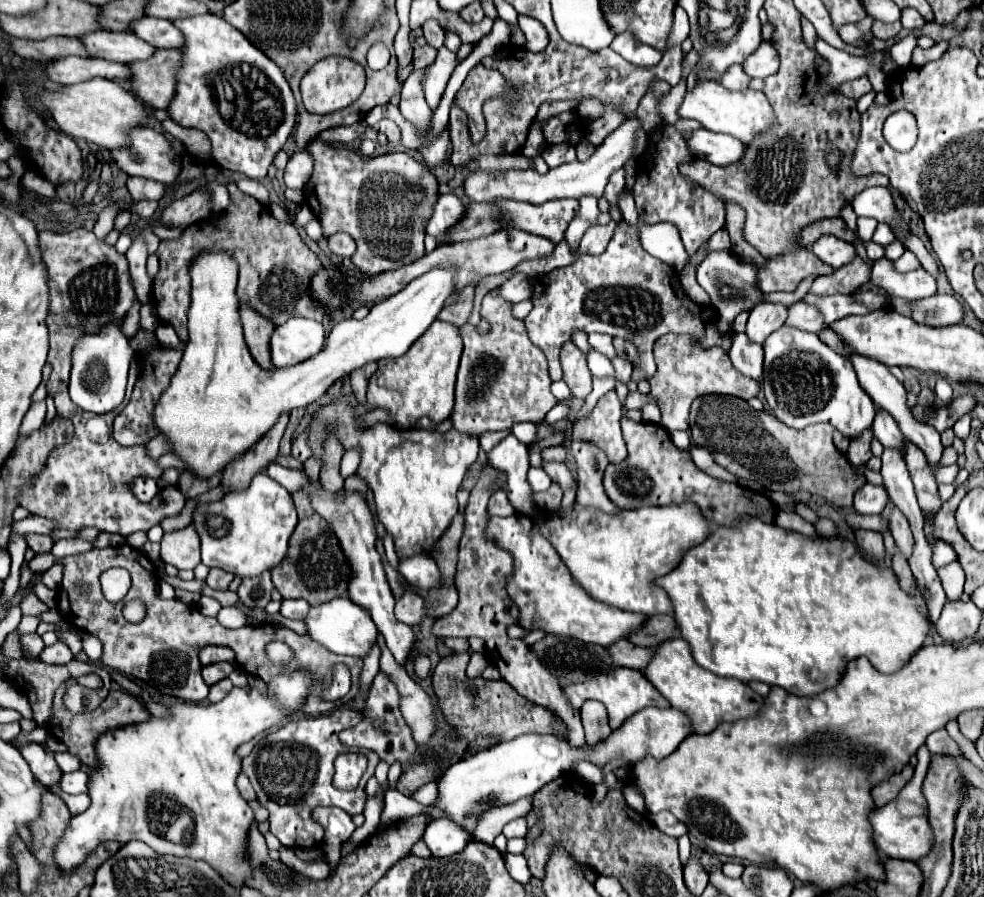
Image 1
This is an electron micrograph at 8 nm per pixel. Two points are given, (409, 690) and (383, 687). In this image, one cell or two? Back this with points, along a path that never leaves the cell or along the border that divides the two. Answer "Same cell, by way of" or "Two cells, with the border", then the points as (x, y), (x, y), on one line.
Two cells, with the border (379, 670), (389, 674), (389, 678), (397, 684), (400, 692), (400, 711), (402, 711), (404, 719), (412, 728), (414, 741), (419, 748)

